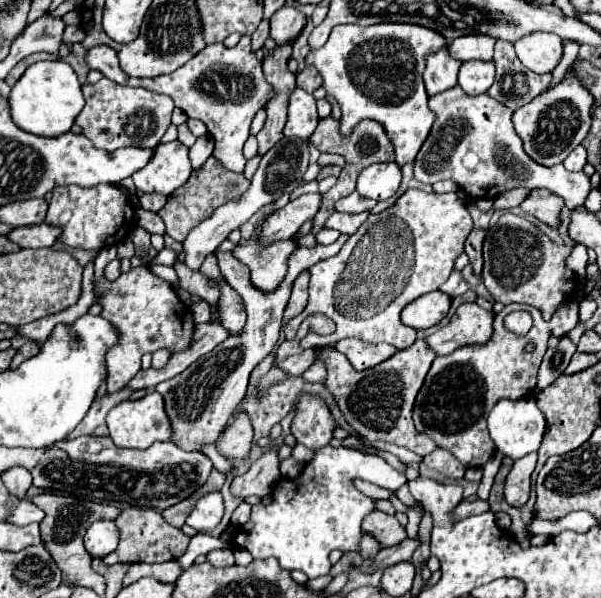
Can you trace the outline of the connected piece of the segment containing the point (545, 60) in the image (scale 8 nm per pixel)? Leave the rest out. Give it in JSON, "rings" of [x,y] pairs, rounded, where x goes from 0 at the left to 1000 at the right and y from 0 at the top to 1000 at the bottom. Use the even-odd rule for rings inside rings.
{"rings":[[[882,57],[855,70],[865,104],[885,120],[918,120],[935,97],[935,64],[925,57]]]}

